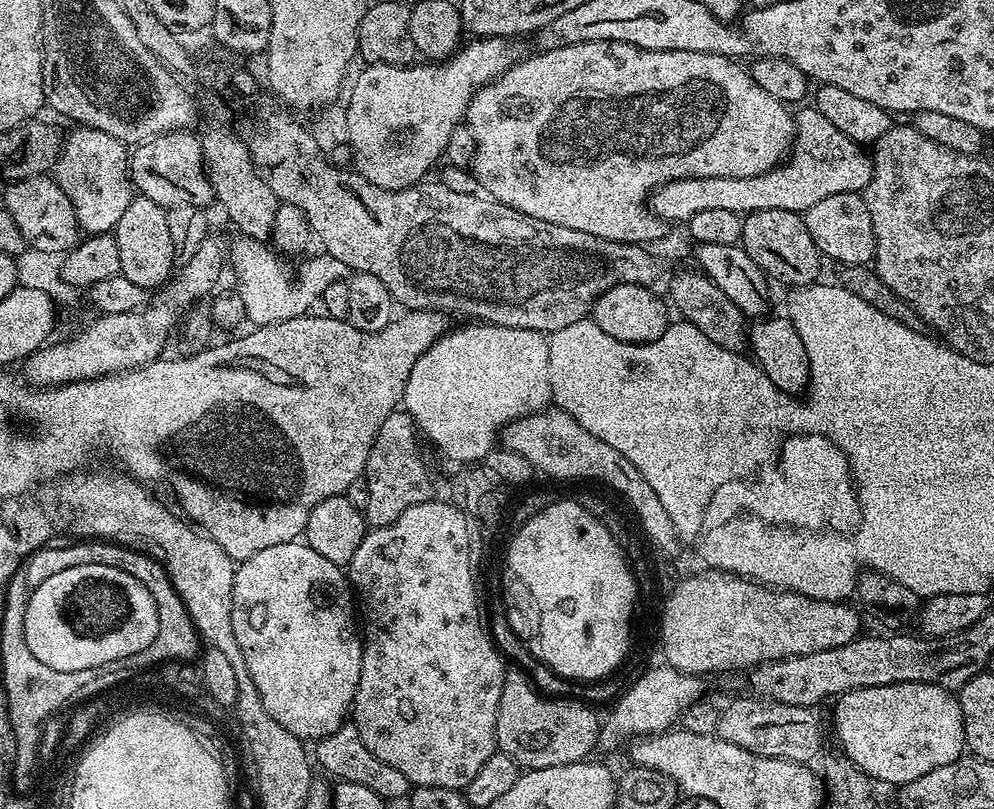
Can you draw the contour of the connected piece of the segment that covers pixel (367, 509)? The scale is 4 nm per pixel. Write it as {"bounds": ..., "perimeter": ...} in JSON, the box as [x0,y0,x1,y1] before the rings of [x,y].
{"bounds":[363,410,433,529],"perimeter":[[[397,410],[382,422],[374,446],[370,446],[370,458],[366,458],[363,480],[370,486],[370,503],[363,508],[364,519],[369,529],[390,526],[410,506],[433,499],[432,480],[428,477],[428,464],[424,452],[416,441],[418,429],[415,420],[407,411]]]}

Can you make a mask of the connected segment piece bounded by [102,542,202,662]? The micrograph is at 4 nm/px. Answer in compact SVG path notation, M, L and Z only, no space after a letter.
M108 542L105 544L108 545L104 548L102 562L106 566L114 566L118 570L122 570L126 574L130 574L134 578L138 578L138 582L142 582L142 586L146 586L146 590L150 590L150 594L156 603L158 618L160 619L158 634L154 638L154 642L158 642L158 638L160 640L164 638L164 640L166 640L164 644L160 642L160 646L164 646L164 648L166 648L166 644L168 644L166 660L195 661L197 657L201 655L202 641L199 634L196 632L196 627L190 618L190 614L186 610L186 606L182 602L182 598L178 594L178 590L172 584L172 580L168 576L167 567L165 567L159 559L157 559L158 561L151 560L150 557L143 556L140 552L131 552L128 548L119 548L119 546L116 545L119 543Z

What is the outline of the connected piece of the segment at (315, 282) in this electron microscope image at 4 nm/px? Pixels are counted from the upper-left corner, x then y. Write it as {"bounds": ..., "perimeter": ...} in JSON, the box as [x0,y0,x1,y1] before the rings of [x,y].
{"bounds":[230,234,349,325],"perimeter":[[[240,234],[235,237],[230,244],[230,268],[236,271],[236,284],[238,294],[242,298],[242,306],[244,307],[245,317],[253,325],[273,324],[274,322],[286,322],[286,318],[298,318],[299,316],[309,315],[312,303],[319,301],[323,297],[326,286],[330,286],[330,282],[345,279],[349,275],[349,268],[342,262],[338,262],[338,258],[327,254],[319,254],[320,256],[312,256],[300,269],[297,270],[296,276],[283,264],[281,257],[267,243],[263,244],[263,239],[257,238],[252,234]]]}

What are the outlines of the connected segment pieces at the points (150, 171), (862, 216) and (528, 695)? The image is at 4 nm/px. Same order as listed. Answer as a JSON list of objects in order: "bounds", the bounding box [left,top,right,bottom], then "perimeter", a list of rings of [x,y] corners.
[{"bounds":[130,130,214,210],"perimeter":[[[192,130],[167,132],[161,136],[155,136],[152,140],[145,140],[143,144],[135,145],[130,152],[130,175],[135,191],[139,195],[150,198],[150,202],[158,202],[158,206],[162,206],[166,210],[174,206],[198,206],[207,209],[208,203],[213,203],[214,200],[212,187],[204,169],[204,155],[200,138]]]},{"bounds":[803,192,876,265],"perimeter":[[[858,192],[846,194],[830,194],[830,198],[822,198],[815,206],[810,206],[803,214],[806,230],[810,230],[810,238],[814,238],[814,246],[818,246],[821,257],[837,260],[837,265],[850,264],[871,265],[876,259],[876,238],[874,222],[870,222],[870,210],[866,210],[863,195]]]},{"bounds":[496,671,602,770],"perimeter":[[[505,671],[502,698],[496,711],[497,749],[514,758],[514,762],[524,770],[566,766],[588,760],[592,747],[597,747],[602,720],[592,713],[595,711],[587,703],[571,699],[551,700],[528,681],[526,673]]]}]

